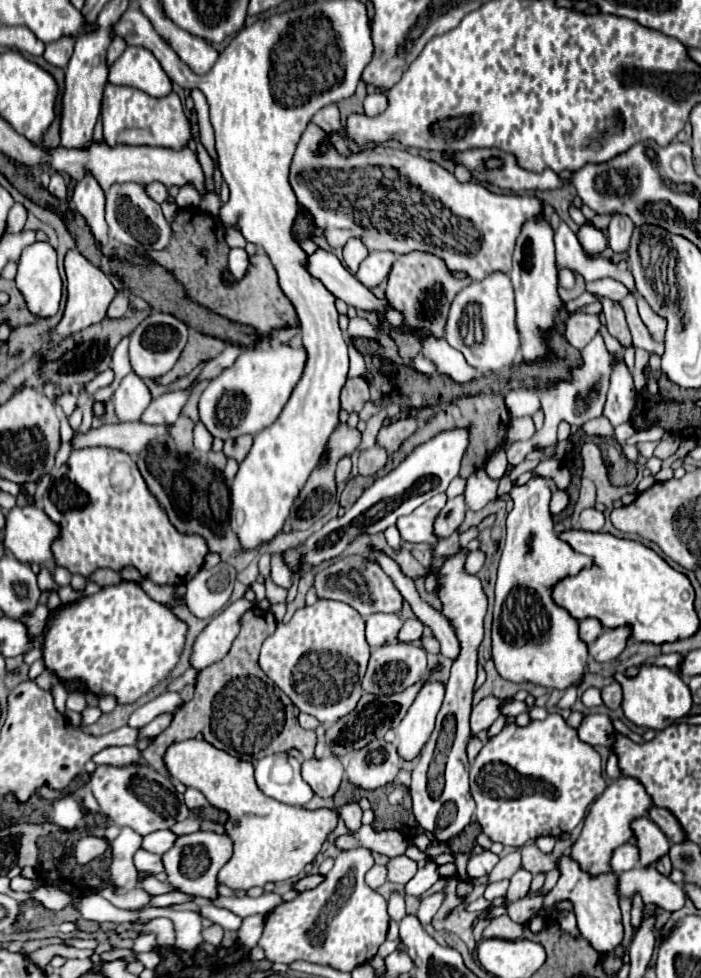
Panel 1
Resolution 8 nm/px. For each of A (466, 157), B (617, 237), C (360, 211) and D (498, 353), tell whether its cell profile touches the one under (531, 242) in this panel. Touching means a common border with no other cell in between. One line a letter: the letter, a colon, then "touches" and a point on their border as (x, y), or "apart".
A: apart
B: apart
C: touches (517, 238)
D: touches (514, 306)

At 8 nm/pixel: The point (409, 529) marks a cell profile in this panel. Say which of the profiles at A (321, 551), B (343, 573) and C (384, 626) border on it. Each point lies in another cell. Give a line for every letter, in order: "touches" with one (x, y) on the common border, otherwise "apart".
A: touches (419, 506)
B: apart
C: apart

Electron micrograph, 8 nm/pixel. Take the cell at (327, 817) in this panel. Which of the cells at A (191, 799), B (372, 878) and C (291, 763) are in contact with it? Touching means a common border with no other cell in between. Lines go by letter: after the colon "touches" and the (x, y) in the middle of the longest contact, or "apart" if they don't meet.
A: touches (201, 793)
B: apart
C: touches (268, 795)

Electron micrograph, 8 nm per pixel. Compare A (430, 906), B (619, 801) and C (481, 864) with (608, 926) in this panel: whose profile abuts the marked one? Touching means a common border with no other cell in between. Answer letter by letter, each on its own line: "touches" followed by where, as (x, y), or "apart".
A: apart
B: touches (584, 869)
C: apart

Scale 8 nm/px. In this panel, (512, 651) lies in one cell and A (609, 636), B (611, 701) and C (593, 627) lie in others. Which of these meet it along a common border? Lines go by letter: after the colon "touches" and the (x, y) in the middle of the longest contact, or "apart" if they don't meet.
A: touches (587, 652)
B: apart
C: touches (579, 636)

